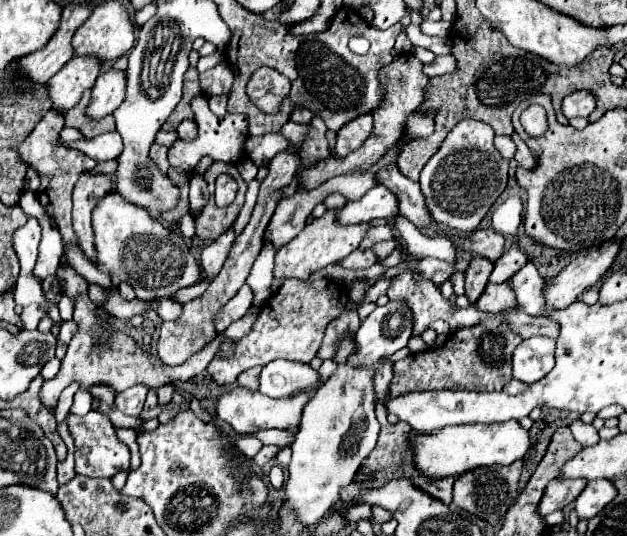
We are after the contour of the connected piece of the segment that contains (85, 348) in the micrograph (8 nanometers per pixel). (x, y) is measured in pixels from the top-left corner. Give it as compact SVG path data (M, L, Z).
M60 264L58 270L56 270L56 276L58 276L58 282L60 282L62 296L68 296L68 298L74 300L74 322L78 324L78 332L74 334L74 338L68 344L68 352L66 352L66 358L62 360L62 368L60 368L58 376L52 378L52 380L46 380L42 390L40 390L40 400L48 408L56 406L58 396L62 394L62 390L74 380L78 380L82 384L82 390L90 390L90 386L94 386L94 384L106 384L106 386L112 386L118 392L122 392L124 388L136 386L136 384L142 384L146 388L156 390L160 386L168 386L168 384L188 382L188 380L192 380L194 376L198 376L198 374L202 374L206 370L206 366L212 362L218 348L226 340L236 342L236 340L244 338L252 328L252 320L256 320L256 312L250 310L244 318L230 324L228 330L224 330L222 334L216 334L216 338L212 342L208 342L198 354L188 358L184 364L166 366L156 356L152 356L150 352L140 348L122 330L114 328L106 318L100 318L96 314L96 304L88 296L88 282L70 264Z

